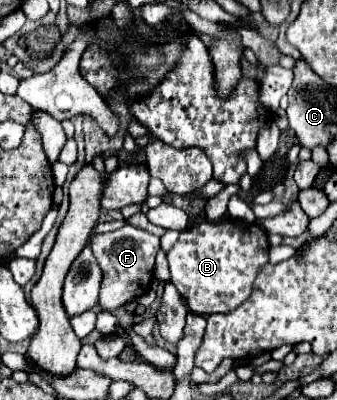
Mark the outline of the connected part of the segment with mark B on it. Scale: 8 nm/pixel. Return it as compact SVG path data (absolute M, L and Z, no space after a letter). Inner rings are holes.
M222 218L220 222L192 222L180 232L178 242L168 252L172 284L178 288L190 312L208 316L238 308L252 292L252 284L268 262L268 234L256 222Z

